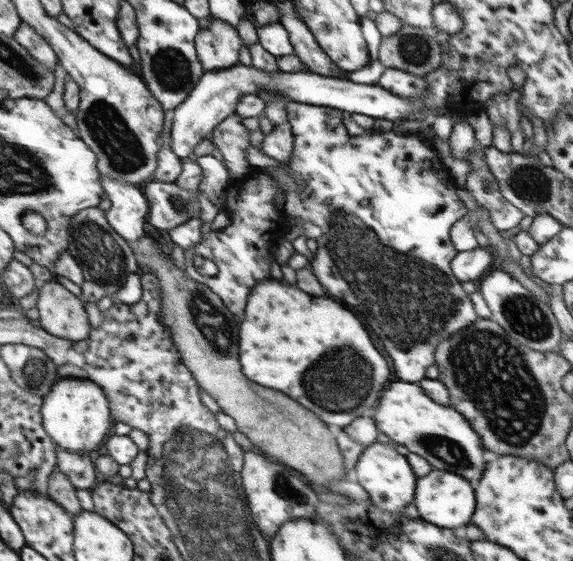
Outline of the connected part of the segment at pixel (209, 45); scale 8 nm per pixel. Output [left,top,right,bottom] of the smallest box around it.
[197,16,246,72]

